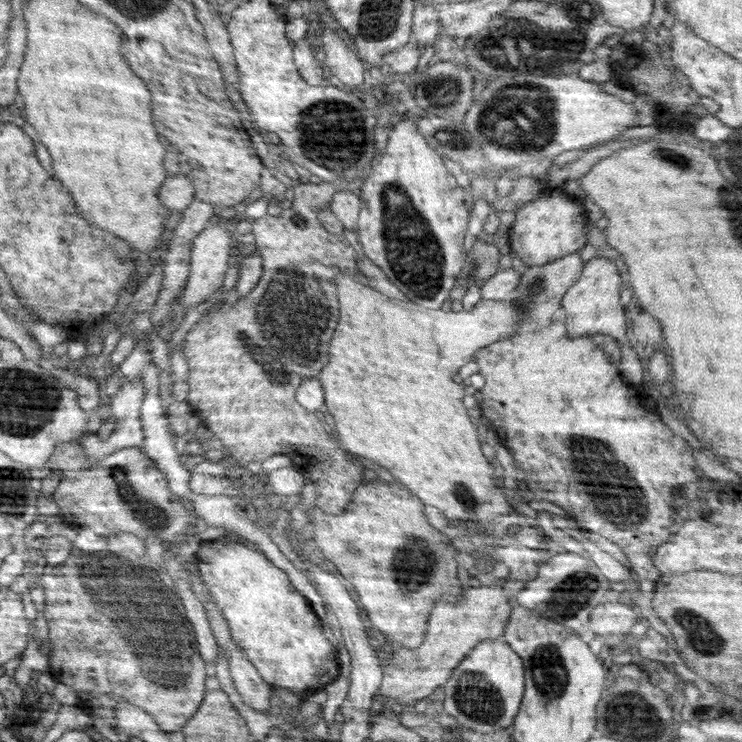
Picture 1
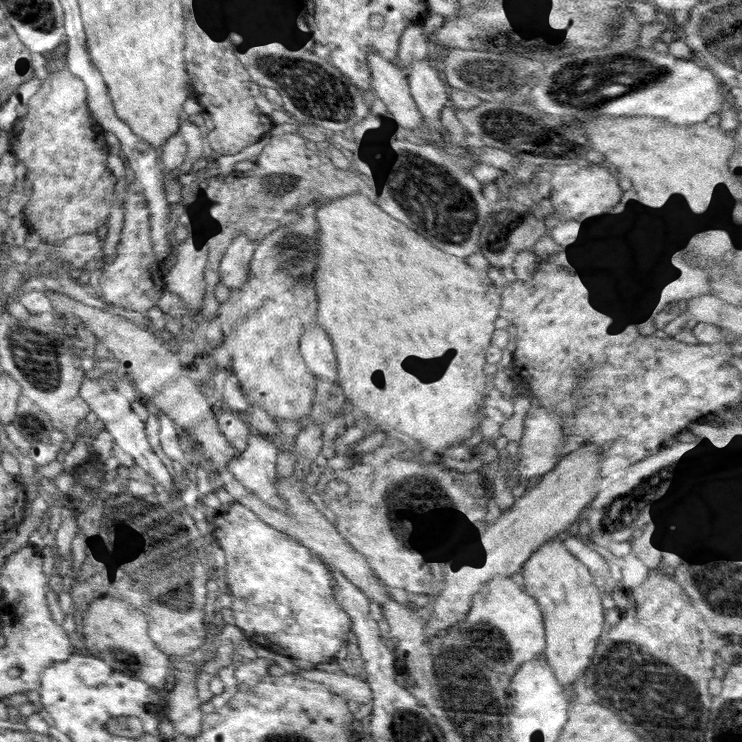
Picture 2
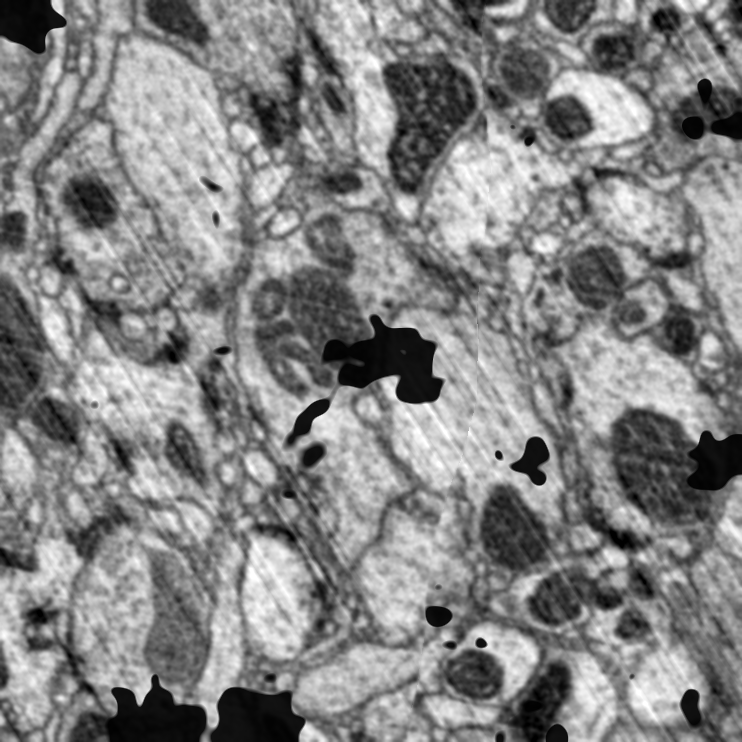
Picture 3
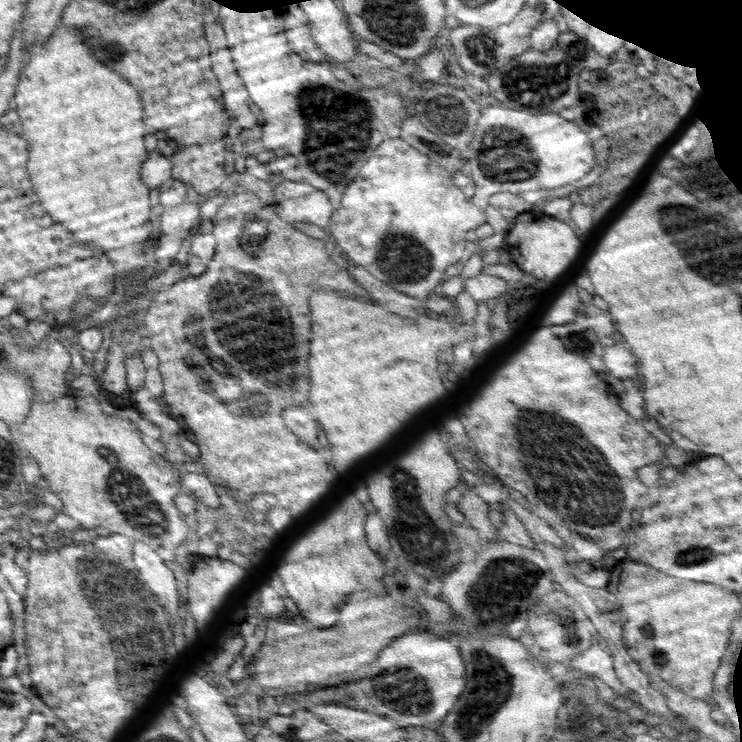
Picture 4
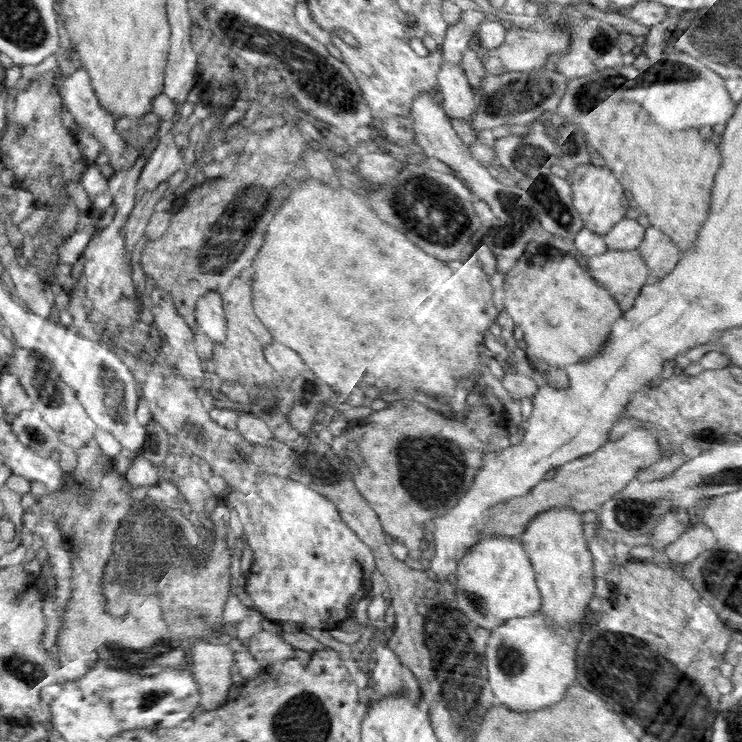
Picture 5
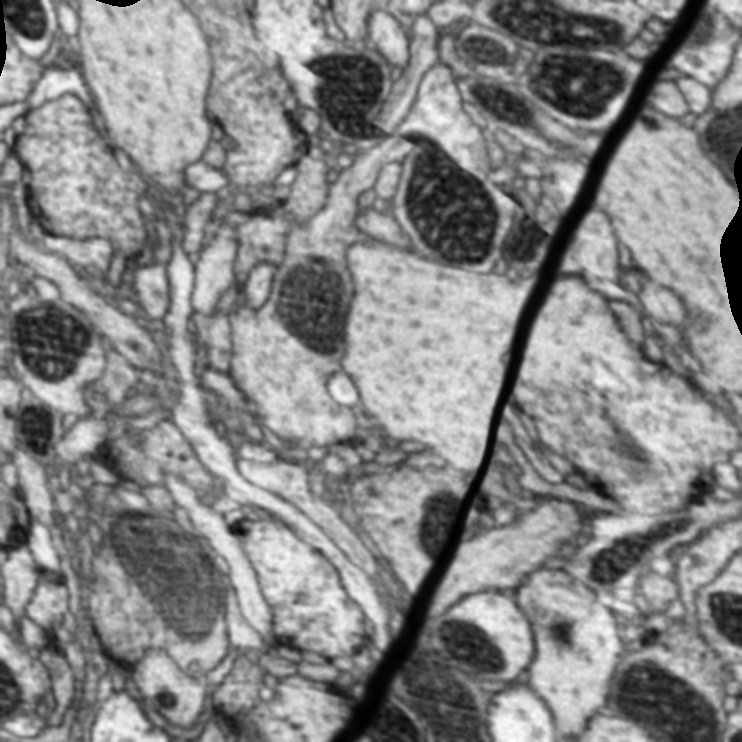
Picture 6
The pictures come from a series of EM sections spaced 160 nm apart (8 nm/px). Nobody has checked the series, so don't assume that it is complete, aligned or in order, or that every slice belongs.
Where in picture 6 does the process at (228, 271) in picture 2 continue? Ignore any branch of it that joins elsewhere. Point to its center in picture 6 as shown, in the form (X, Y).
(257, 290)

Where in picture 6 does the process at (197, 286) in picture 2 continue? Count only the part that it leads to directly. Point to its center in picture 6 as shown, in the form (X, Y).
(214, 275)

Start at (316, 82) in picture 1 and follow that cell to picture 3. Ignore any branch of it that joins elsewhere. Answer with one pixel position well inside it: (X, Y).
(390, 25)

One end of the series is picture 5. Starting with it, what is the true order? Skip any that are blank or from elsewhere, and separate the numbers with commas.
5, 2, 6, 1, 4, 3

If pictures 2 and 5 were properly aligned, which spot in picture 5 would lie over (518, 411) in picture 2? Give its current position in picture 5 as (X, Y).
(531, 400)

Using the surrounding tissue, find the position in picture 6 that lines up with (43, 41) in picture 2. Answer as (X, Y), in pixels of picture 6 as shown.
(40, 56)

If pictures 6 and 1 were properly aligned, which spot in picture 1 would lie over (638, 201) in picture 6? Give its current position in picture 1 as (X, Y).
(648, 232)

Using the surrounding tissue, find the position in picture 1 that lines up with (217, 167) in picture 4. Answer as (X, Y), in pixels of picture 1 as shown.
(248, 178)

